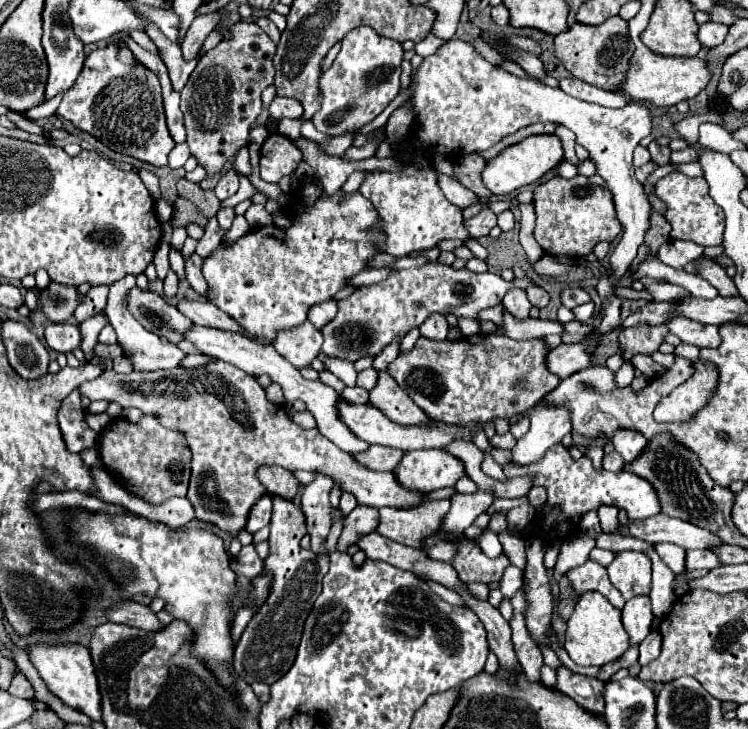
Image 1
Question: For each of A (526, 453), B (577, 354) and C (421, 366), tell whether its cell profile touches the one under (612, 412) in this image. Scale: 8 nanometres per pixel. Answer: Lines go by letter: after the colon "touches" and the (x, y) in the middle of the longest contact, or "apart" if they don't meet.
A: touches (560, 407)
B: touches (575, 372)
C: touches (549, 392)

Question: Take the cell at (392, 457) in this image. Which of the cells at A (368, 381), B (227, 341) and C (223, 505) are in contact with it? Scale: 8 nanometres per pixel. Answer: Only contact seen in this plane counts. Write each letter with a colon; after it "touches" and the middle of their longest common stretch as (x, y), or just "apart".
A: apart
B: touches (361, 450)
C: touches (368, 468)

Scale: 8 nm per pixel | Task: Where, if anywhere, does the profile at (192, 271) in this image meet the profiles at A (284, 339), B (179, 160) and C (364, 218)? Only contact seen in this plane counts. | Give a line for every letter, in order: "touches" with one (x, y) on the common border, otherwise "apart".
A: apart
B: apart
C: touches (204, 277)

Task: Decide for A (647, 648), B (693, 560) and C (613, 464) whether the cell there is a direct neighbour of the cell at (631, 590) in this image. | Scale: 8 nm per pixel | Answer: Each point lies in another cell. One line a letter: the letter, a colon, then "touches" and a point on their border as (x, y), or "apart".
A: apart
B: apart
C: apart

